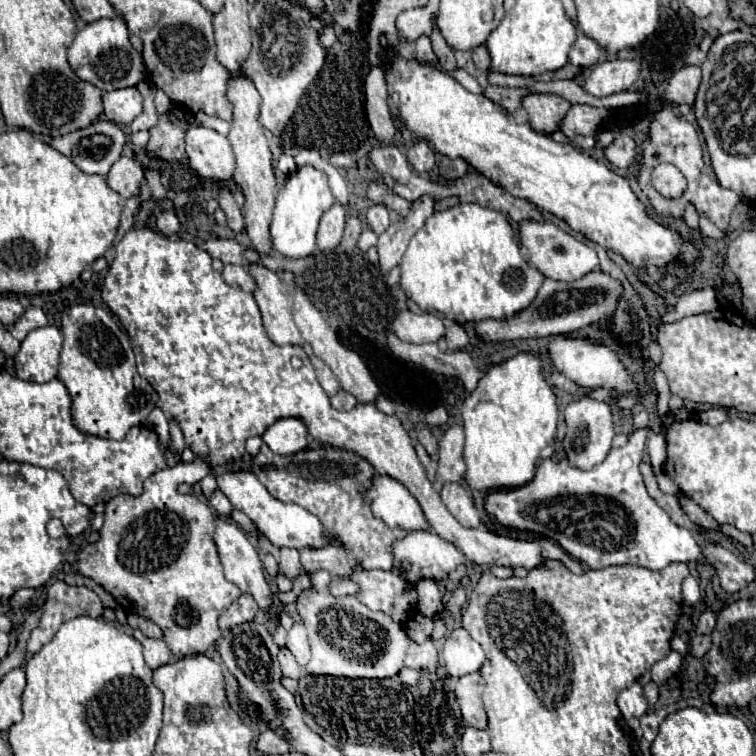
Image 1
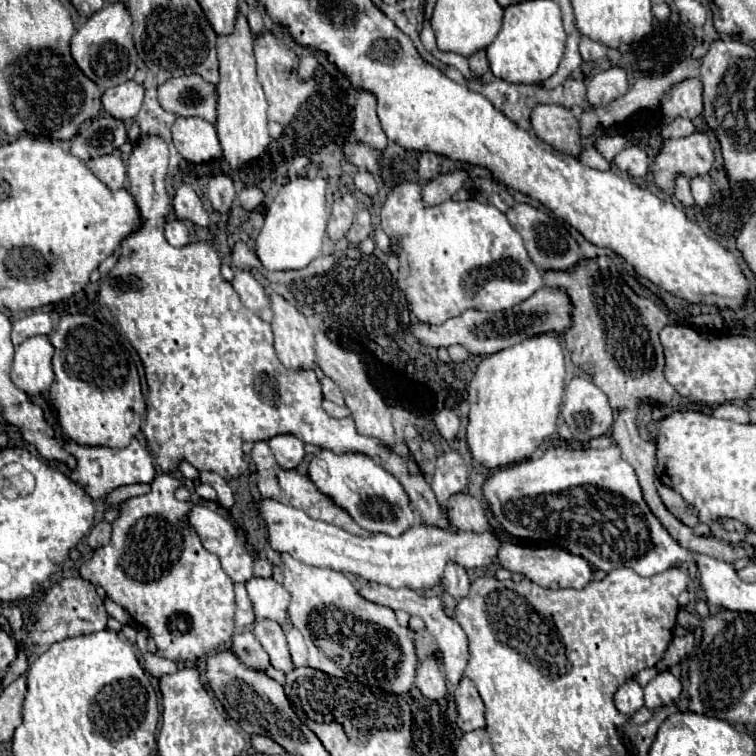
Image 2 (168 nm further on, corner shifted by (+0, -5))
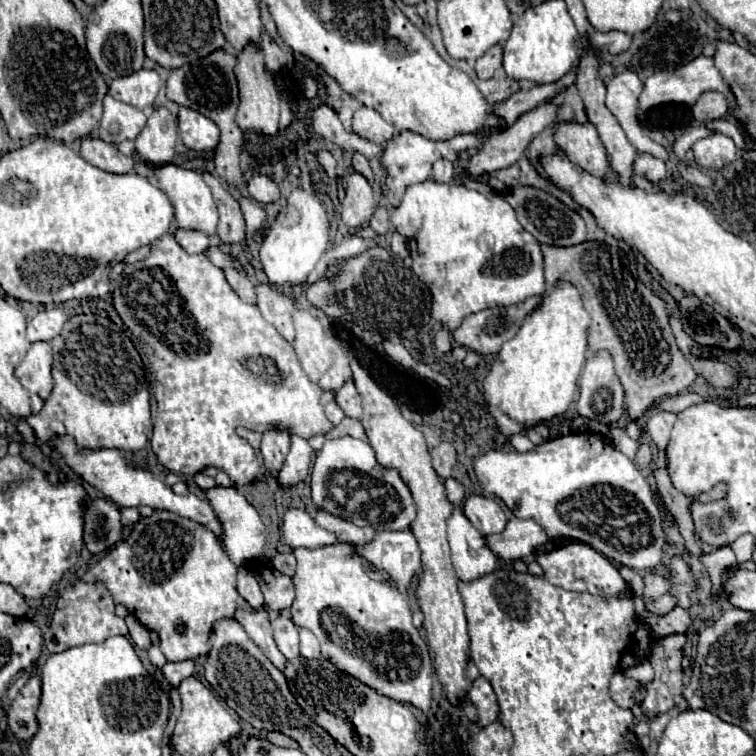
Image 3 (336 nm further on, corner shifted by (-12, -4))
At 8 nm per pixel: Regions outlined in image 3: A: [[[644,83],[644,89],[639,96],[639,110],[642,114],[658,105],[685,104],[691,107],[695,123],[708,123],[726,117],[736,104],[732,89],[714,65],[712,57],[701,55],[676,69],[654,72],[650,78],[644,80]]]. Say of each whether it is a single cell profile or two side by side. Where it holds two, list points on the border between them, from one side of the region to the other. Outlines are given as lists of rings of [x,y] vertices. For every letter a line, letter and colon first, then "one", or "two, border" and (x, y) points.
A: two, border (691, 107), (697, 98), (704, 91), (708, 90), (719, 91), (732, 107)

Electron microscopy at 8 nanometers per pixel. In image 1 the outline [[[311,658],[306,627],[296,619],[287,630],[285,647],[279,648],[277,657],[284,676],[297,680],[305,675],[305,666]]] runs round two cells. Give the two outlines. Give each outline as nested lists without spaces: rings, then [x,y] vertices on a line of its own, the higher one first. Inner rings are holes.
[[[296,619],[290,629],[287,630],[285,648],[295,656],[296,663],[305,667],[311,658],[306,627],[301,620]]]
[[[279,648],[277,660],[284,676],[297,680],[305,675],[305,667],[301,667],[296,663],[295,656],[288,650],[288,648]]]

